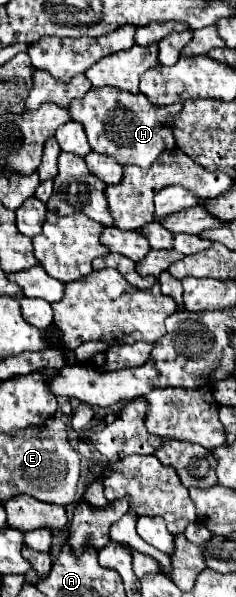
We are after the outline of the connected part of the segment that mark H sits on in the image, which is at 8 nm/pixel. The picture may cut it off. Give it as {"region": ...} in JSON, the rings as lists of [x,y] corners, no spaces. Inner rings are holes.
{"region":[[[94,87],[82,99],[74,99],[70,103],[68,113],[70,113],[70,117],[74,121],[78,121],[78,123],[84,125],[86,135],[88,135],[88,143],[90,143],[92,151],[102,153],[102,155],[110,155],[110,157],[114,157],[124,167],[126,165],[136,165],[136,167],[148,169],[164,151],[176,147],[176,139],[174,139],[172,127],[166,125],[166,121],[170,117],[176,117],[176,115],[182,113],[182,103],[174,103],[172,107],[156,107],[142,93],[120,91],[116,87]]]}

